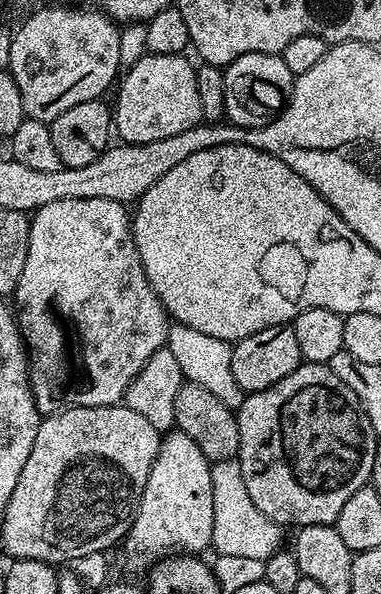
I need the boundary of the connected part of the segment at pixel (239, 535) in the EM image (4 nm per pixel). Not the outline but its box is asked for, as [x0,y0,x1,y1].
[212,459,280,562]

